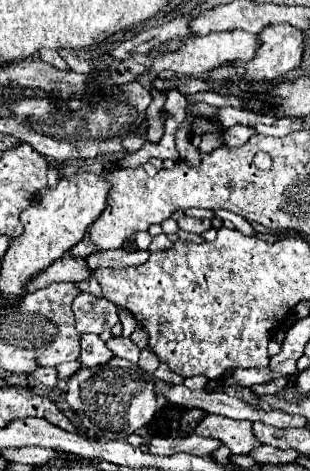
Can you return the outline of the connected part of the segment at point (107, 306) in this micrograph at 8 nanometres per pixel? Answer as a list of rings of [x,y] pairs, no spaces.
[[[80,293],[74,299],[72,305],[74,317],[76,317],[76,331],[80,335],[84,333],[96,333],[110,331],[118,323],[116,307],[108,299],[98,299],[90,293]]]

